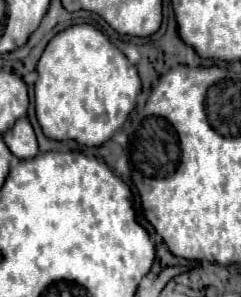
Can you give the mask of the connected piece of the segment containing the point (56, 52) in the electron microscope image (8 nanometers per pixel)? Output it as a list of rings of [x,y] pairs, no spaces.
[[[88,24],[70,26],[58,32],[44,48],[36,72],[38,80],[34,84],[34,98],[36,118],[42,132],[52,140],[74,140],[82,146],[100,146],[110,140],[134,110],[136,96],[140,92],[140,76],[136,72],[136,66],[130,64],[128,58],[116,46],[112,46],[100,30]]]

